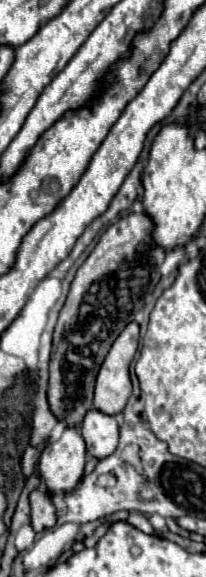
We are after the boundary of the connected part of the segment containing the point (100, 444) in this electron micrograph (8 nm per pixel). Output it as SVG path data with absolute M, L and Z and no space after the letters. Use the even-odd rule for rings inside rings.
M91 409L85 415L81 431L83 431L83 439L87 443L89 455L103 459L103 457L109 457L117 449L119 427L117 427L115 417L105 415L97 409Z

